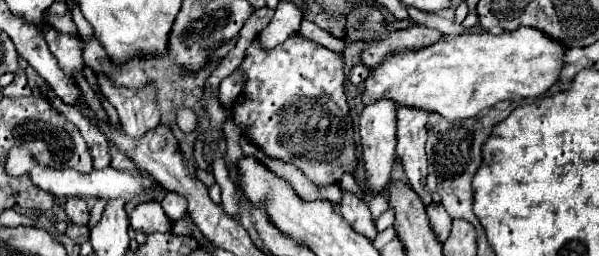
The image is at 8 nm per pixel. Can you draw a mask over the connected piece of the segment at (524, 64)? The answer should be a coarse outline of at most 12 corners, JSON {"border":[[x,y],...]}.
{"border":[[538,29],[464,33],[390,55],[362,101],[470,119],[558,85]]}

